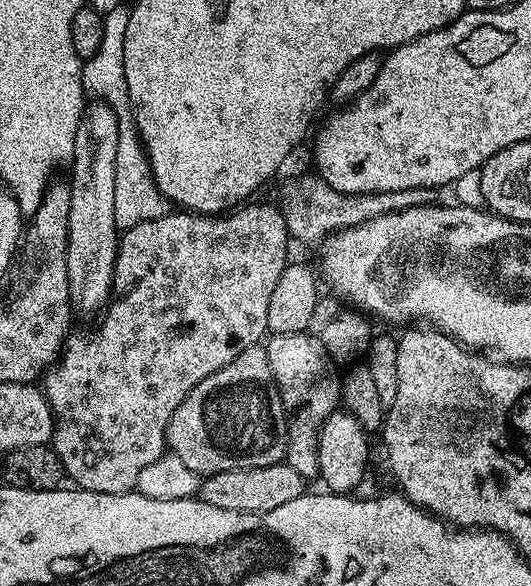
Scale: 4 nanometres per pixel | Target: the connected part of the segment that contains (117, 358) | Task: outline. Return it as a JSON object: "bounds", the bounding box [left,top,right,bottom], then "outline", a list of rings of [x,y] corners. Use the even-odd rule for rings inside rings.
{"bounds":[43,202,291,495],"outline":[[[246,202],[228,213],[219,215],[202,215],[184,209],[173,209],[169,215],[161,216],[157,220],[145,220],[120,236],[117,260],[113,266],[113,293],[100,316],[101,324],[94,331],[74,330],[65,340],[65,346],[62,347],[55,366],[43,376],[43,390],[53,410],[51,446],[59,457],[62,472],[68,478],[70,475],[80,490],[116,495],[125,495],[134,490],[139,481],[139,473],[161,455],[166,454],[165,430],[175,409],[179,409],[187,393],[191,393],[191,389],[195,389],[195,385],[199,385],[203,377],[211,377],[211,373],[235,361],[235,357],[239,357],[243,349],[256,347],[266,338],[269,331],[267,308],[271,302],[271,293],[279,281],[279,273],[283,273],[286,263],[291,259],[289,255],[291,236],[284,210],[280,206],[272,207],[269,203],[257,202]]]}

